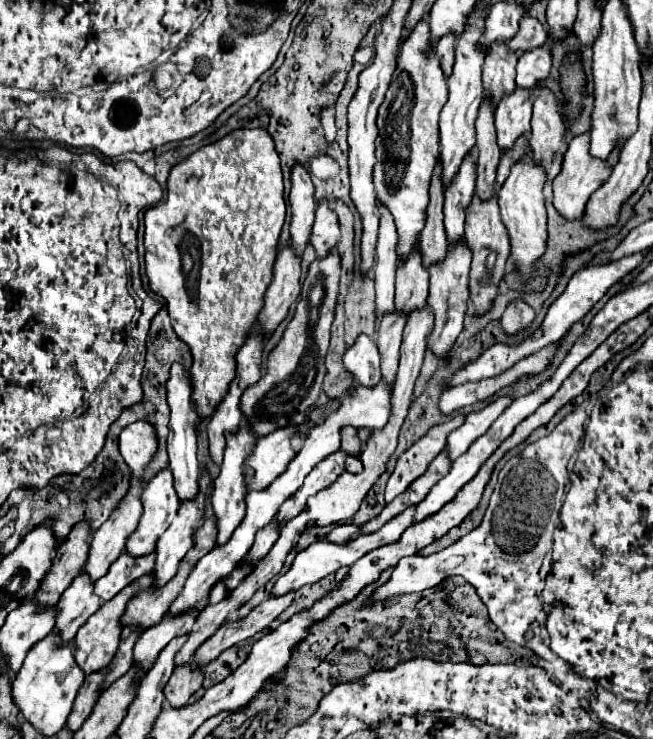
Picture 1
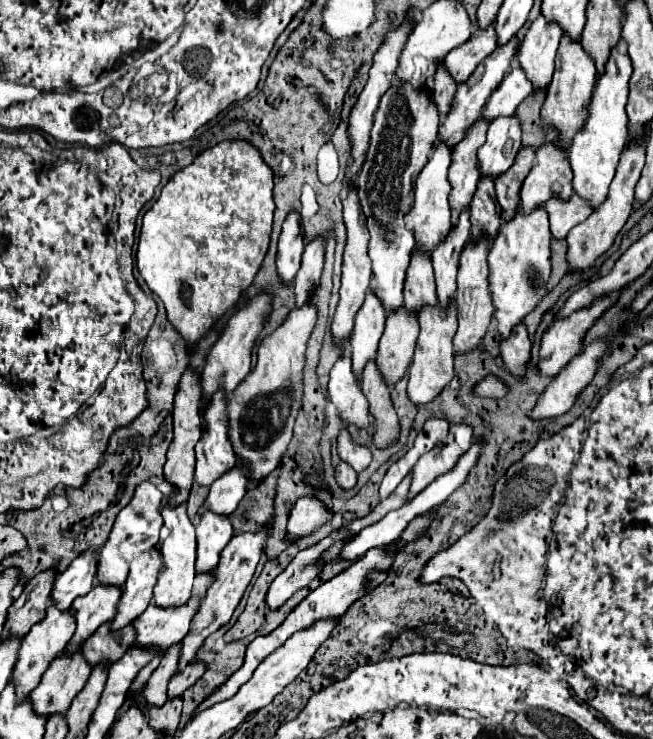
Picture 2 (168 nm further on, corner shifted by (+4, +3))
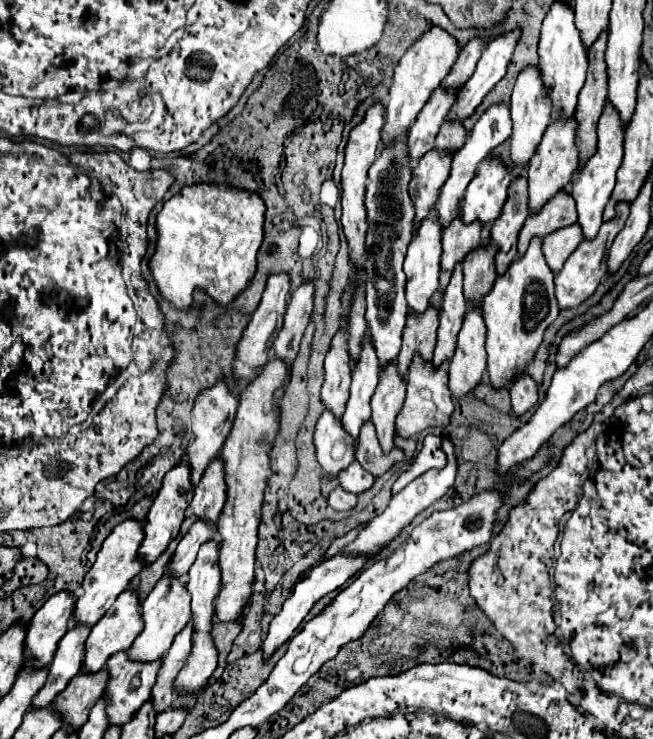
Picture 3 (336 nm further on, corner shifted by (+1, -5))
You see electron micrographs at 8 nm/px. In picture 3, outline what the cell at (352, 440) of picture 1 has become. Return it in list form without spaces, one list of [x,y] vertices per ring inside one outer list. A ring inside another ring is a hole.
[[[353,460],[353,464],[349,464],[349,468],[345,472],[341,472],[339,476],[339,486],[351,494],[361,494],[365,490],[369,490],[373,486],[375,478],[369,476],[369,472],[365,472],[361,468],[361,464],[357,464]]]

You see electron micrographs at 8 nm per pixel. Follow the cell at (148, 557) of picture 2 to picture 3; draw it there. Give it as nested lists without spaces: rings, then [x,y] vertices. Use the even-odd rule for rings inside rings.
[[[125,590],[123,594],[119,594],[119,598],[115,600],[115,604],[105,612],[105,616],[91,628],[87,640],[85,640],[85,658],[81,662],[81,672],[83,674],[93,674],[99,672],[101,668],[105,668],[105,660],[109,660],[109,656],[127,650],[133,640],[137,638],[137,634],[143,628],[143,620],[141,620],[141,612],[139,612],[139,600],[137,594],[133,590]]]

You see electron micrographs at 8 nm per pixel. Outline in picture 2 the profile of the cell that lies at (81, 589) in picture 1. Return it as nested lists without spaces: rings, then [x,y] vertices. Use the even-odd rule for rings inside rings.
[[[50,604],[44,620],[34,624],[32,630],[22,640],[22,652],[18,654],[18,668],[14,668],[14,676],[12,676],[14,680],[18,680],[18,692],[32,692],[40,684],[42,674],[50,666],[50,660],[54,660],[54,656],[58,656],[58,652],[66,648],[66,644],[74,636],[74,630],[76,630],[74,612],[70,612],[70,608],[60,610],[58,606]]]

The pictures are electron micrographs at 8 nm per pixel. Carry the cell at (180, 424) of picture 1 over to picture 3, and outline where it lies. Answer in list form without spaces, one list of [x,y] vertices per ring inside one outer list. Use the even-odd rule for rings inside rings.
[[[163,576],[157,586],[151,590],[147,600],[143,602],[143,632],[137,636],[133,646],[127,650],[129,660],[133,662],[155,662],[165,656],[169,650],[173,638],[187,626],[191,620],[191,608],[189,608],[189,592],[185,592],[185,584],[181,580],[169,580],[169,576]]]

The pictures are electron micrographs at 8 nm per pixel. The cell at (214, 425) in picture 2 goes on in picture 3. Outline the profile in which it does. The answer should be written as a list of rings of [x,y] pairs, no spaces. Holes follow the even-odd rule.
[[[217,458],[209,468],[205,470],[205,476],[201,478],[201,484],[193,492],[191,510],[197,516],[197,520],[205,522],[217,522],[221,508],[225,504],[225,482],[223,482],[223,460]]]

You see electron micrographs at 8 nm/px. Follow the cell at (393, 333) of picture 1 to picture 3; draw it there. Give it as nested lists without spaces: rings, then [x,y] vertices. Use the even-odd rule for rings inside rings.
[[[367,422],[365,428],[361,428],[361,436],[357,440],[357,452],[355,452],[355,460],[375,478],[383,476],[395,462],[403,460],[403,450],[393,448],[393,452],[389,452],[389,456],[385,456],[381,452],[381,446],[377,444],[377,436],[373,432],[373,424]]]

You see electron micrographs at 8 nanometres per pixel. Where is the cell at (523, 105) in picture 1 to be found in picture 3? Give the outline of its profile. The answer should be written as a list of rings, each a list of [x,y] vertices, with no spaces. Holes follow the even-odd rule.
[[[485,160],[485,164],[481,164],[477,176],[467,188],[465,202],[461,206],[463,224],[493,224],[497,216],[501,216],[501,208],[507,200],[507,188],[511,180],[513,176],[509,176],[509,170],[501,160]]]

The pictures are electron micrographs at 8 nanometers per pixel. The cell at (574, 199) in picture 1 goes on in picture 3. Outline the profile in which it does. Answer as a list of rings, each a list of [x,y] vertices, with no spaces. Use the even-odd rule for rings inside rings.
[[[571,224],[567,228],[561,228],[543,240],[543,256],[547,266],[557,274],[565,260],[575,252],[575,248],[581,244],[581,226]]]

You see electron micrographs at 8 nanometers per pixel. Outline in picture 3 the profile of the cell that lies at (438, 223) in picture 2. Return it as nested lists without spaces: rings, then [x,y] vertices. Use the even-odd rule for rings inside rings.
[[[427,216],[415,238],[409,244],[407,256],[405,256],[405,274],[407,274],[407,286],[405,286],[405,298],[409,314],[423,314],[429,308],[429,300],[439,284],[439,260],[441,260],[441,228],[437,228],[437,220],[433,216]]]

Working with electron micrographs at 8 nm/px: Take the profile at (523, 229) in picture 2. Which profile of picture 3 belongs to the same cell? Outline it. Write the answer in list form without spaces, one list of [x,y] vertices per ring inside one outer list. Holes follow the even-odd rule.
[[[531,240],[527,252],[523,258],[513,260],[513,264],[509,266],[509,272],[505,272],[505,276],[499,276],[495,280],[493,290],[485,296],[483,300],[483,320],[487,326],[487,342],[485,342],[485,350],[487,350],[487,374],[489,374],[489,382],[491,388],[501,390],[501,388],[511,388],[513,382],[523,376],[527,372],[527,366],[533,362],[539,344],[543,342],[543,334],[547,330],[547,326],[557,318],[559,308],[557,308],[557,300],[555,300],[555,290],[553,290],[553,272],[549,272],[543,252],[541,252],[541,240]]]

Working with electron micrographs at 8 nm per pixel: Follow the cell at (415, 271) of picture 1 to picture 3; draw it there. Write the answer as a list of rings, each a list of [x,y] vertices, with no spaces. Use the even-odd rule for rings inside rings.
[[[393,362],[389,368],[385,368],[385,372],[381,372],[377,390],[371,398],[371,422],[375,424],[383,454],[389,454],[393,448],[393,420],[405,400],[405,384],[407,382],[401,380]]]

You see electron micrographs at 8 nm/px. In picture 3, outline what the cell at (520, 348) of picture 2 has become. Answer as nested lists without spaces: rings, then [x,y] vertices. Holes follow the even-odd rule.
[[[523,376],[513,384],[511,388],[511,410],[515,416],[523,416],[531,406],[535,406],[539,394],[537,394],[537,384],[531,380],[531,376]]]

